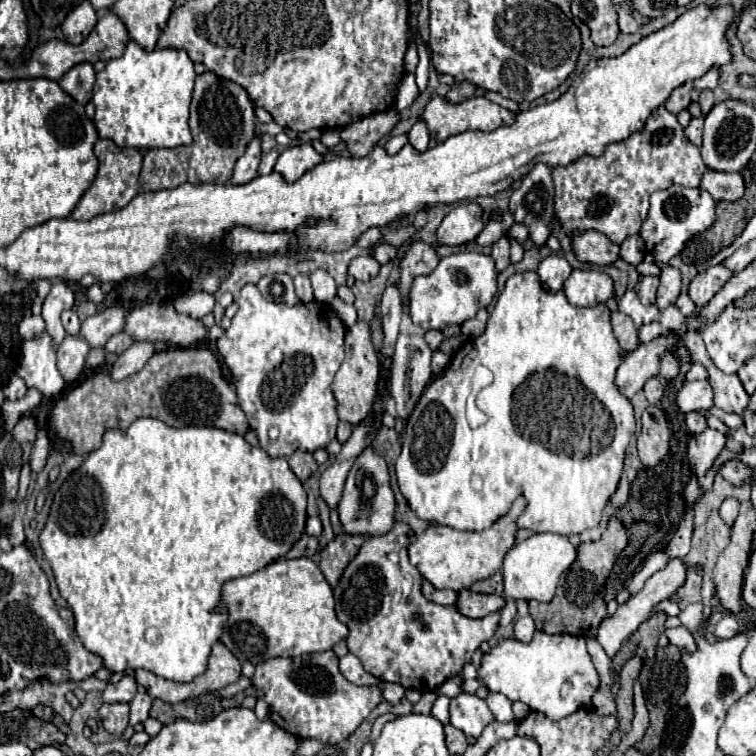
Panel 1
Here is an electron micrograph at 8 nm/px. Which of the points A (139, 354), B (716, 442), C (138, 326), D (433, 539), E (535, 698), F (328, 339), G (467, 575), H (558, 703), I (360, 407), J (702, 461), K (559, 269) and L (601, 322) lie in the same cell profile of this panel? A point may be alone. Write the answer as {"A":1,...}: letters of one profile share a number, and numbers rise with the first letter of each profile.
{"A":1,"B":2,"C":3,"D":4,"E":5,"F":6,"G":4,"H":5,"I":7,"J":2,"K":8,"L":9}

